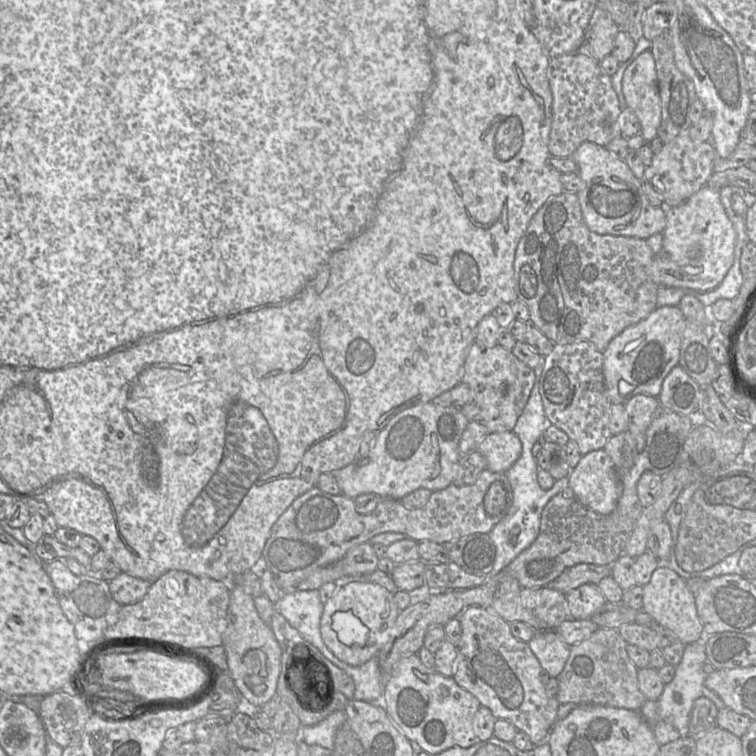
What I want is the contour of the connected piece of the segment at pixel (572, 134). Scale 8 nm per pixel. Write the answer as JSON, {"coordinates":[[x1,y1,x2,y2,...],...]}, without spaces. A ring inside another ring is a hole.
{"coordinates":[[586,52,550,57,548,79,552,92,552,123,548,148,551,157,568,157,585,141,606,146,621,136,622,109,611,77,604,74,600,63]]}

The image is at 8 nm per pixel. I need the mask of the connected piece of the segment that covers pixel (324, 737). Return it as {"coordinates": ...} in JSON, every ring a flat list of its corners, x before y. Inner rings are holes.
{"coordinates":[[338,710,313,726,302,726,301,739,308,745,319,745,332,750,337,731,346,723,344,710]]}

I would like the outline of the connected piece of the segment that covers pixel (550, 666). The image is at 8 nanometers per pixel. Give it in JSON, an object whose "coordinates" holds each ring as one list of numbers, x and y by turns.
{"coordinates":[[556,630,535,632,528,645,542,668,552,678,557,678,569,658,571,647,564,641,559,632]]}

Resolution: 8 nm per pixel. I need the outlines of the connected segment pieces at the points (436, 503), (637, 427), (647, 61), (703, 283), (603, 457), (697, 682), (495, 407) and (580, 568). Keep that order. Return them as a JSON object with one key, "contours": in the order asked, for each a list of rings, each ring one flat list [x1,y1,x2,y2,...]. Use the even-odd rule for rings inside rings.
{"contours":[[[486,468,472,484,450,484,444,489,432,491,429,500,422,508,408,509,400,500,380,498,375,510,369,514,358,513,353,499,342,494,326,493,315,486,296,498,275,522,262,553,260,568,272,572,282,591,300,591,297,590,298,584,312,572,338,561,354,546,369,542,381,533,401,533,416,542,429,540,438,544,458,540,475,533,489,534,493,527,506,516,512,500,512,487,505,473,493,472]],[[644,394,634,395,625,404,628,415,627,431,632,435,638,451,645,447,645,432,659,405,657,397]],[[650,50,642,52,624,71,622,93,638,117,645,142,658,136,661,122,660,96,655,61]],[[704,185,683,203,666,207,666,224,661,250,654,255,650,277,658,286,709,291,720,285,734,261,736,232,720,199,720,189]],[[604,448,582,455,568,477,568,486,586,508,603,515,615,509,621,495,621,483]],[[703,640,685,645,683,657,676,666,673,680,665,684,664,690,657,700,657,720,652,726,652,730,660,746,689,736,691,711,694,702,700,697,711,700,718,710,726,707,719,695,705,685,707,674,703,668,706,662,707,655]],[[476,341,471,345,460,383,473,391,473,402,480,407,481,421,489,431,512,431,521,415,535,382,534,369,521,362,510,350,497,344,485,347]],[[580,563,567,568,559,577,546,587,555,589,563,594,567,594,584,584,596,584,605,577,610,576,612,565,594,565]]]}

